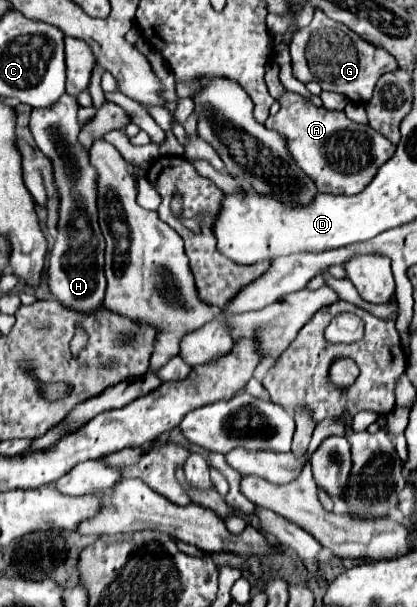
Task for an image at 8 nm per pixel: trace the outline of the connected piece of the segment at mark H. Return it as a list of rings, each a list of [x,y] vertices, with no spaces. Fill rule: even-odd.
[[[63,93],[63,97],[43,109],[33,109],[29,115],[29,129],[37,147],[51,159],[55,187],[59,195],[59,223],[57,239],[49,251],[47,285],[53,297],[79,313],[95,313],[105,295],[105,273],[103,253],[105,241],[97,223],[97,201],[95,201],[95,167],[89,165],[89,151],[79,143],[81,125],[77,123],[77,101]]]

